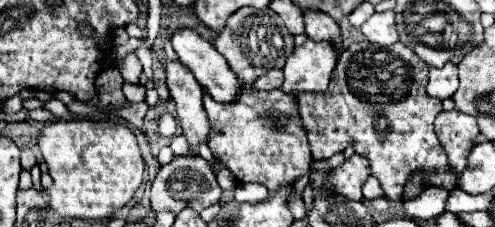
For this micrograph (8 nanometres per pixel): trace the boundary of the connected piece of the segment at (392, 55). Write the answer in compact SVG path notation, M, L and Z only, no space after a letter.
M369 41L351 43L341 53L341 59L333 71L333 79L325 93L297 93L295 97L301 123L309 137L313 159L329 159L335 153L343 153L347 145L353 147L357 155L369 159L369 175L379 179L385 197L391 201L403 199L405 183L415 171L424 173L426 188L434 186L453 191L457 187L457 175L447 163L447 153L433 131L433 121L443 107L439 99L427 95L425 91L427 73L429 65L423 63L415 53L411 53L411 49L407 49L407 45L403 45L401 41L389 47L381 47Z

